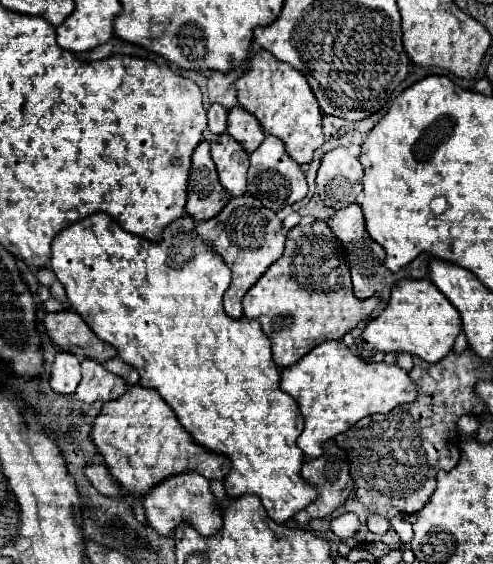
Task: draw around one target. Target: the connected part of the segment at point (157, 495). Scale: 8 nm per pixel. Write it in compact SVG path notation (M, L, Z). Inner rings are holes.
M183 473L165 479L157 487L153 487L149 495L145 495L143 507L149 525L163 537L169 537L179 525L189 525L203 537L215 535L223 527L221 507L219 503L215 503L215 497L209 489L209 481L197 473Z

